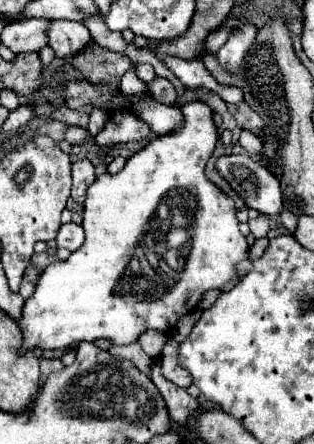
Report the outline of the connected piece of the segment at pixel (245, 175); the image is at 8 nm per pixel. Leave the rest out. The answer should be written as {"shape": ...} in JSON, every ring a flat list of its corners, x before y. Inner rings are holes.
{"shape":[[227,155,217,159,217,169,249,209,263,215,281,213,283,193,279,179,259,161,249,155]]}

